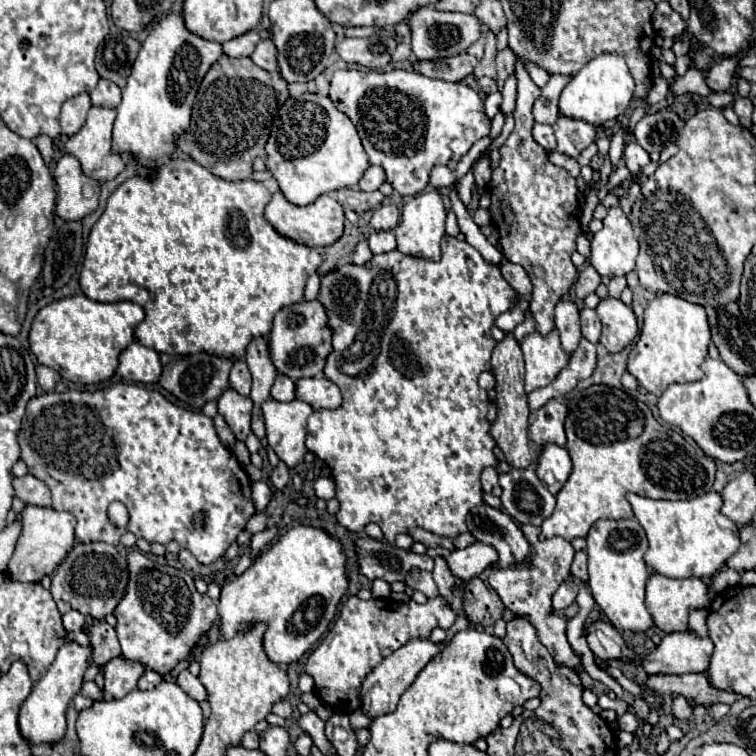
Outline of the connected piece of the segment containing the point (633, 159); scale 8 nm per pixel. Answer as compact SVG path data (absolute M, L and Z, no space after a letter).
M630 142L624 148L624 162L626 162L626 168L630 170L630 174L638 174L644 166L650 164L650 156L642 146L636 146L636 142Z

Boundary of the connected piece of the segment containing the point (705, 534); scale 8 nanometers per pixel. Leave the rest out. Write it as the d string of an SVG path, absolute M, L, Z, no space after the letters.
M714 490L692 500L652 500L638 494L626 494L634 518L646 532L648 550L644 562L654 572L668 578L704 578L724 568L726 560L738 550L738 526L720 514L722 496Z

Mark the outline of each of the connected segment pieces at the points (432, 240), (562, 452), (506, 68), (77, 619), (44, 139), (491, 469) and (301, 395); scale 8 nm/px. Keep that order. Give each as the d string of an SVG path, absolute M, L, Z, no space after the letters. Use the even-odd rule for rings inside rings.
M420 192L402 208L402 218L394 228L398 250L404 254L420 254L422 258L440 258L440 240L444 236L444 222L446 222L446 206L440 192Z
M544 444L540 448L536 458L536 474L552 494L558 494L558 490L568 480L570 472L572 472L572 462L566 448L556 444Z
M504 50L504 52L498 52L498 56L496 56L496 66L498 66L498 88L502 90L502 86L504 86L504 82L506 82L506 78L514 72L514 54L512 54L512 50Z
M72 610L72 612L68 612L68 614L64 614L62 616L62 622L64 622L64 628L68 630L68 632L80 632L80 630L84 630L84 614L80 614L80 612L76 612L76 610Z
M40 134L40 136L34 138L34 142L36 142L36 146L38 146L38 150L40 150L42 158L44 158L44 162L50 164L52 158L54 158L54 152L52 152L52 138L46 136L46 134Z
M498 464L484 468L480 480L482 480L482 490L484 492L490 492L498 484Z
M324 376L300 378L296 382L296 398L310 404L314 410L336 410L342 404L340 388Z

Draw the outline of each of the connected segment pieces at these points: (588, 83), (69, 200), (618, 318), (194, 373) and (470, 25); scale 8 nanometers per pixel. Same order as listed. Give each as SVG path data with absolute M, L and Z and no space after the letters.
M600 54L592 58L562 90L558 112L566 118L584 120L592 126L602 126L606 120L614 120L626 112L634 96L634 80L626 62L616 54Z
M64 154L54 168L56 206L54 214L62 220L82 220L98 208L100 184L82 174L74 156Z
M604 298L596 306L598 318L602 322L602 338L600 342L610 350L610 352L620 352L626 348L638 334L638 324L636 316L630 306L626 306L618 298Z
M160 354L162 362L162 376L158 378L158 386L168 390L172 396L176 396L182 404L188 408L202 408L206 402L216 400L226 388L228 388L228 372L234 364L234 360L218 358L212 354L190 354L190 356L170 356Z
M432 4L420 6L408 16L410 34L412 34L412 52L418 60L432 60L432 58L446 58L458 52L466 52L472 42L478 40L482 32L482 24L474 14L454 14L454 12L440 12Z

